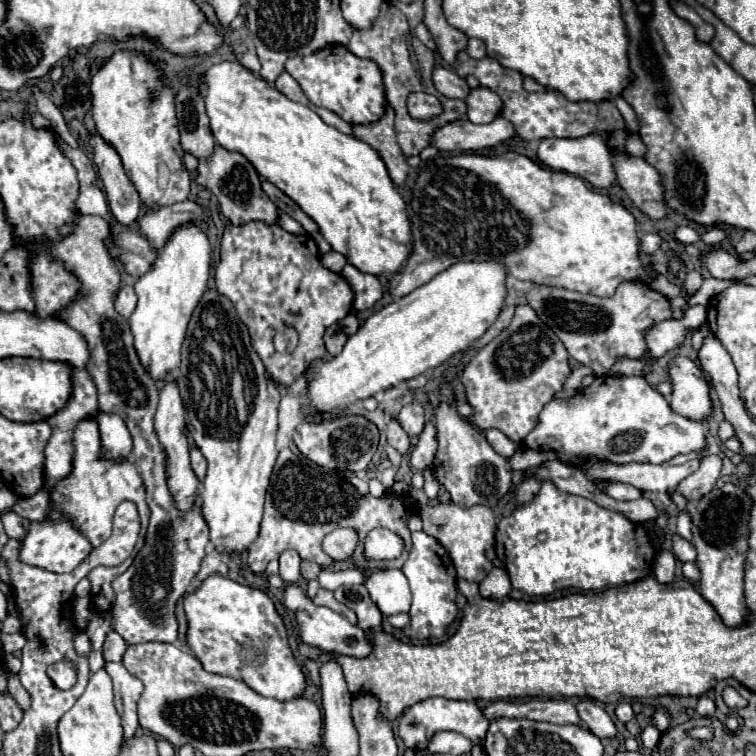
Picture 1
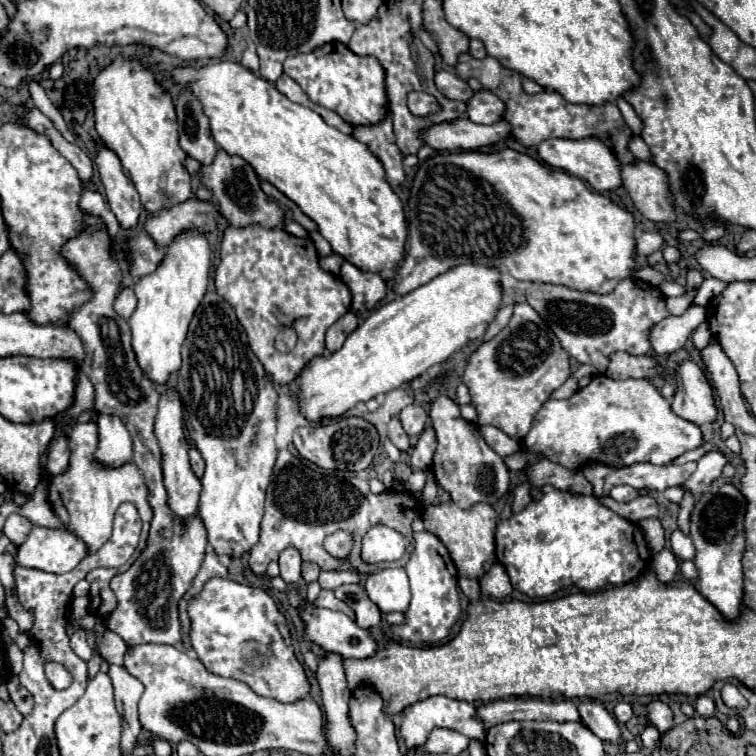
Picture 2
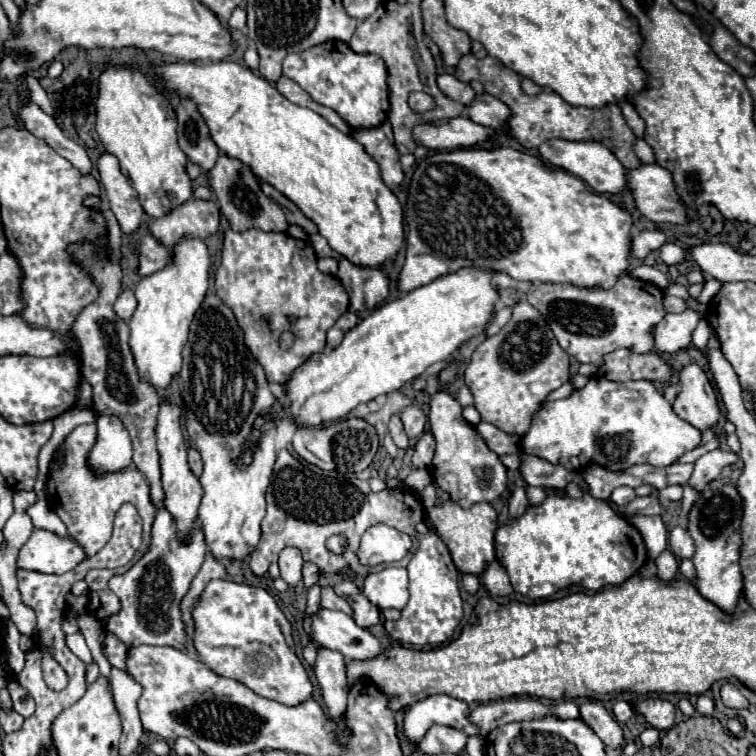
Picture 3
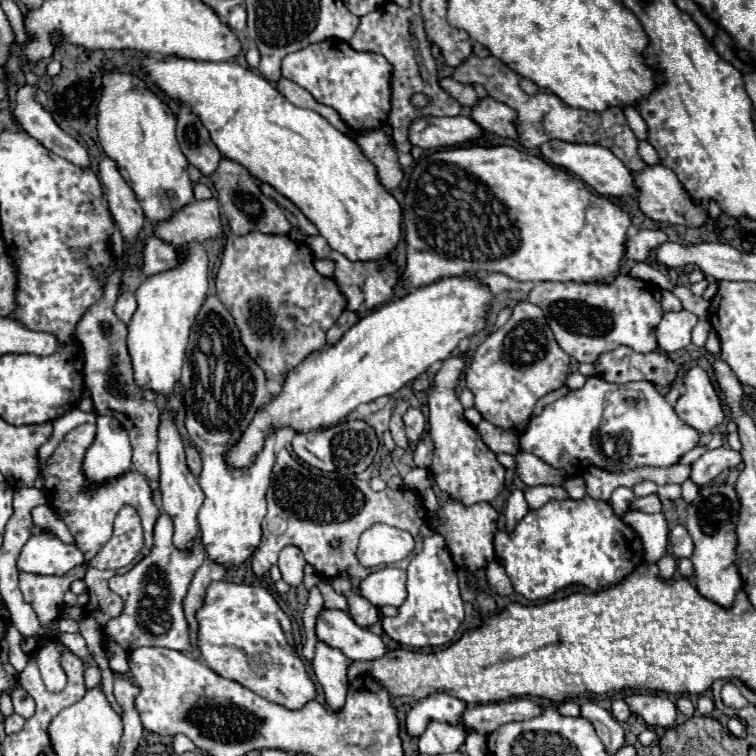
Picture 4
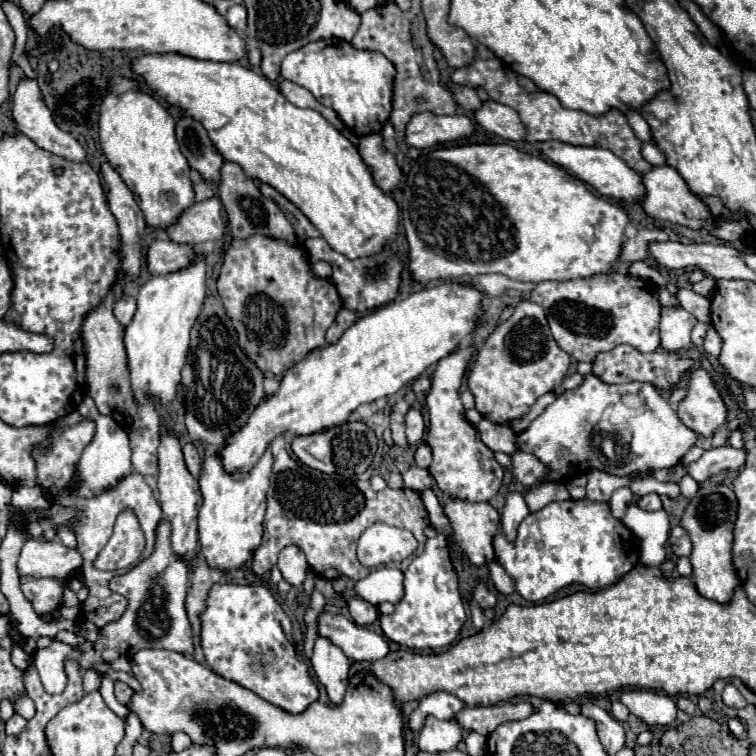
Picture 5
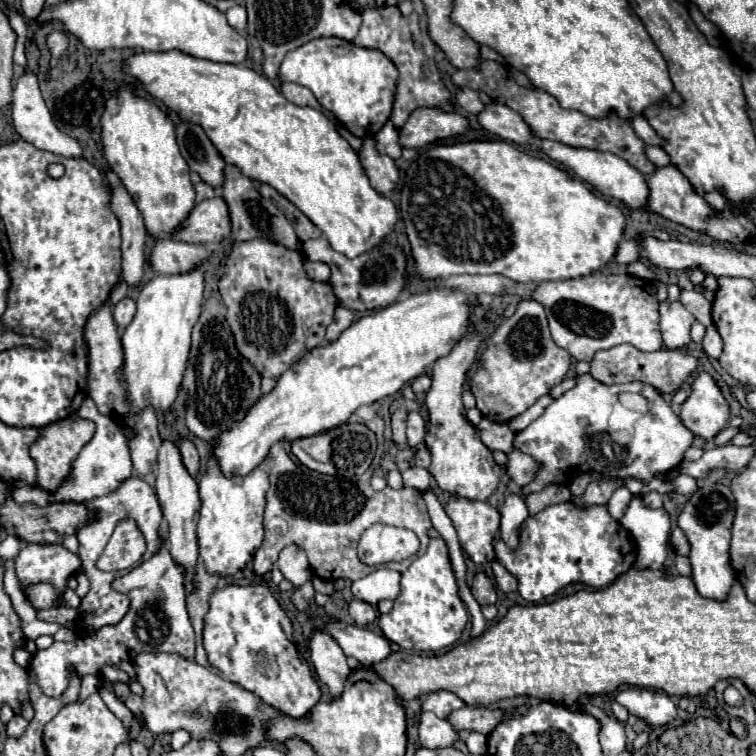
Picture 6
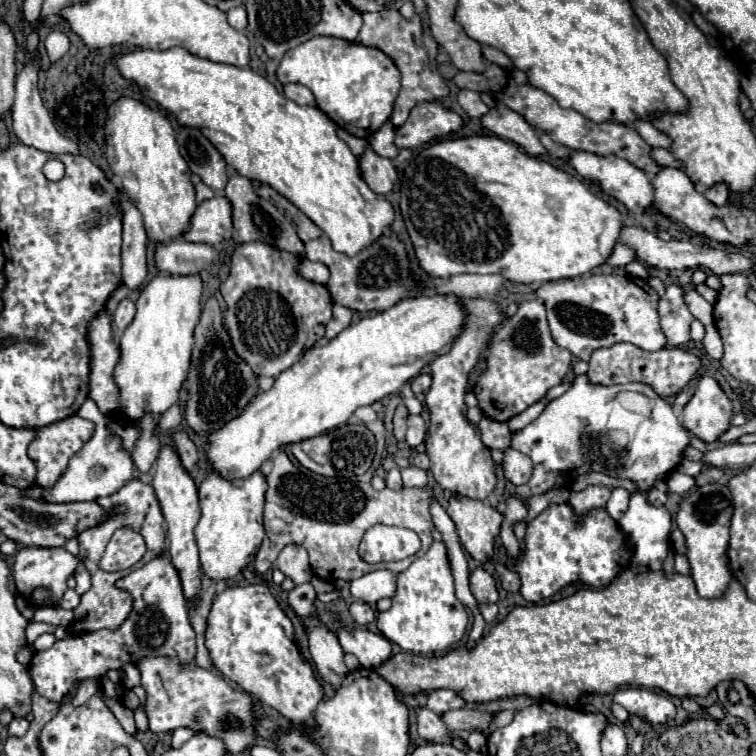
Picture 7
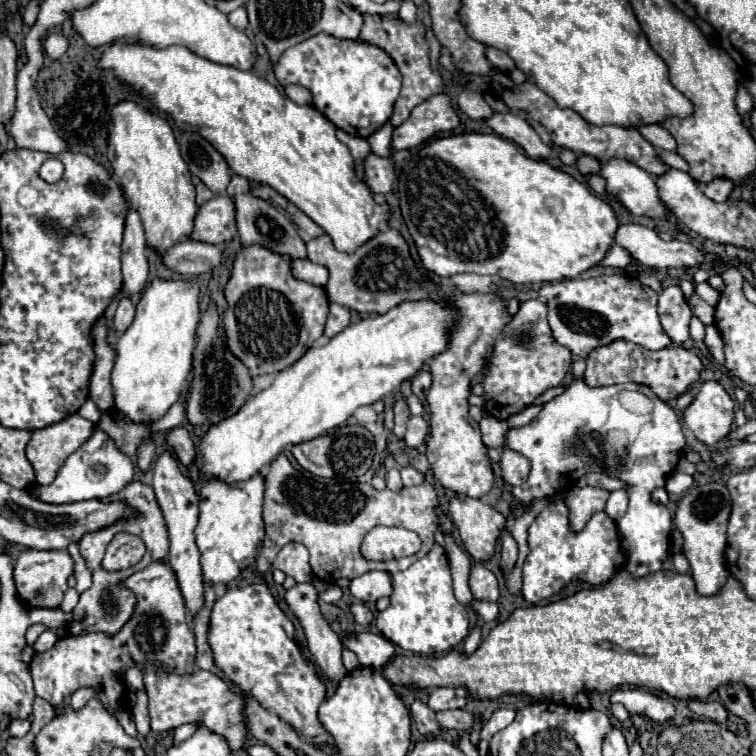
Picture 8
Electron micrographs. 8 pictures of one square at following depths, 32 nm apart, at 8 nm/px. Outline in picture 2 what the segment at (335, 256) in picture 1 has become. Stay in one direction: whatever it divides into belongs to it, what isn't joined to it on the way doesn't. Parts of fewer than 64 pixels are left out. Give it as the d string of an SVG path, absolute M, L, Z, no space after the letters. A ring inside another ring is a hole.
M336 254L320 258L320 268L324 268L326 272L332 272L332 274L338 274L340 264L342 264L342 256L336 256Z

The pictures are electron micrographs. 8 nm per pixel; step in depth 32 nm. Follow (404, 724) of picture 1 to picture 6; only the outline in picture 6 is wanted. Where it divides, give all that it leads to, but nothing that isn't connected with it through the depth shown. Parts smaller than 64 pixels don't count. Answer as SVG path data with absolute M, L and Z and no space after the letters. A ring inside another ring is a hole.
M448 690L432 692L422 702L422 710L430 710L438 718L446 718L452 710L458 710L462 706L464 706L464 700L460 700L454 692L448 692Z

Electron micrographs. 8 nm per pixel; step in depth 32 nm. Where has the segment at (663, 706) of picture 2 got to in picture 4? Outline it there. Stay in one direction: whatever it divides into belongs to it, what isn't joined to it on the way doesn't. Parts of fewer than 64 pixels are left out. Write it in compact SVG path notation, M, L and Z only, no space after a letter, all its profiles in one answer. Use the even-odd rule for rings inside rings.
M640 694L640 716L648 726L670 728L676 720L676 706L670 698L660 694Z

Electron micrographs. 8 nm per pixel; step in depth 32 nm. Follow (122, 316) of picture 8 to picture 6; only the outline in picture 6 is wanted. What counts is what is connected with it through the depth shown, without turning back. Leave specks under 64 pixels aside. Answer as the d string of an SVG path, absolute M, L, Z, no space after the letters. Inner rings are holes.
M124 298L118 302L118 306L114 308L114 320L118 326L118 332L122 332L134 318L136 314L136 302L132 298Z

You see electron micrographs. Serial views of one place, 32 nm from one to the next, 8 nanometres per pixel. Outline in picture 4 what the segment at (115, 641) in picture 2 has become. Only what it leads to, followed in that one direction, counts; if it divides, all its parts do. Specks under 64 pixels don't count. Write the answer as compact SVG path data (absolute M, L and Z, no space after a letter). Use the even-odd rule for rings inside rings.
M114 644L110 646L110 650L114 652L114 656L108 660L110 668L114 672L128 672L128 656L126 656L126 652L120 646L114 646Z

